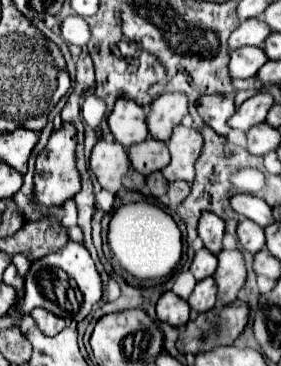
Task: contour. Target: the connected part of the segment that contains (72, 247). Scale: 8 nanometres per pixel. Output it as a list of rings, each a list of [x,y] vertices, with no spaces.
[[[68,241],[62,249],[48,253],[30,265],[30,271],[26,275],[26,297],[22,303],[22,311],[30,313],[32,309],[42,307],[62,319],[82,321],[90,313],[90,309],[100,301],[100,297],[102,279],[88,249],[82,243]]]

